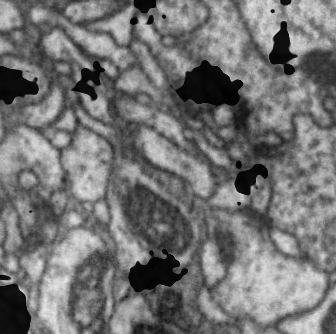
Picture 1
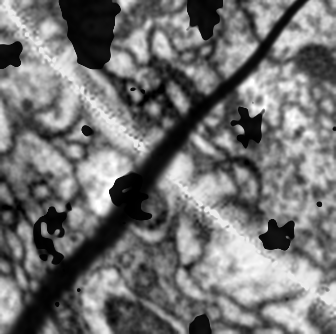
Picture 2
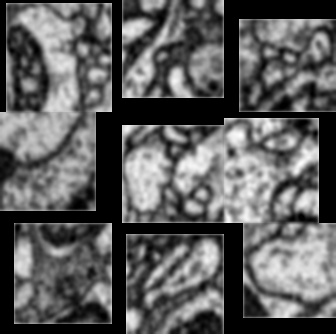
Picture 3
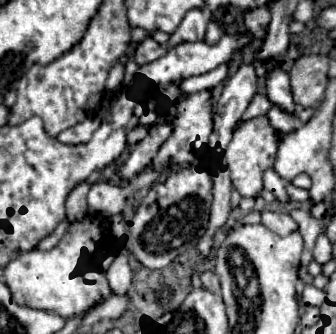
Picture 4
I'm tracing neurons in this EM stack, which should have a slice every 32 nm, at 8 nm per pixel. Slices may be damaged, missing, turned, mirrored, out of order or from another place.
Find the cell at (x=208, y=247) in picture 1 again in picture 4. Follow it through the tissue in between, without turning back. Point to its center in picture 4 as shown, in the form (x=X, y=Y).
(x=120, y=275)

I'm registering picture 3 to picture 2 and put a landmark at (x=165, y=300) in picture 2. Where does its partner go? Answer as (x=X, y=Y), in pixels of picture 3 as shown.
(x=49, y=312)

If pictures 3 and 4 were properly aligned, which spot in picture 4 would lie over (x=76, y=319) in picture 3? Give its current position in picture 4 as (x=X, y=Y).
(x=174, y=329)

